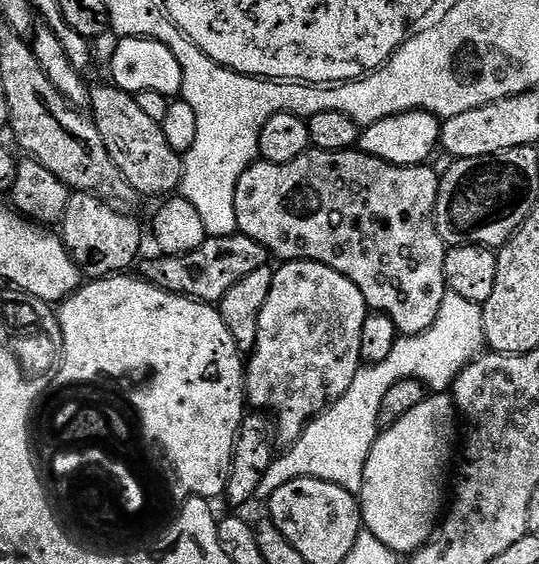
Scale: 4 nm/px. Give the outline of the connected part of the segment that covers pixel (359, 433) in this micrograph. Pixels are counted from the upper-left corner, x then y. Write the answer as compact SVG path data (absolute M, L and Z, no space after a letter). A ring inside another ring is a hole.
M447 293L444 296L444 304L440 304L440 312L436 312L436 320L432 320L432 328L428 328L422 334L407 334L399 337L398 343L392 348L392 353L386 359L380 360L380 364L366 364L356 372L352 384L348 384L348 392L340 396L322 414L318 414L304 428L304 432L294 441L293 446L285 451L286 455L275 457L271 462L268 472L264 472L264 480L260 480L260 488L256 488L254 498L268 500L276 492L276 488L284 488L297 478L319 478L325 482L331 482L337 486L343 486L351 492L361 491L364 480L364 468L370 455L370 449L374 439L380 433L378 417L380 416L380 400L392 384L400 380L414 378L417 382L423 382L427 388L434 392L446 392L453 387L458 373L469 363L474 361L487 349L484 336L484 316L481 306L472 304L472 300L464 300L464 296L456 296Z

